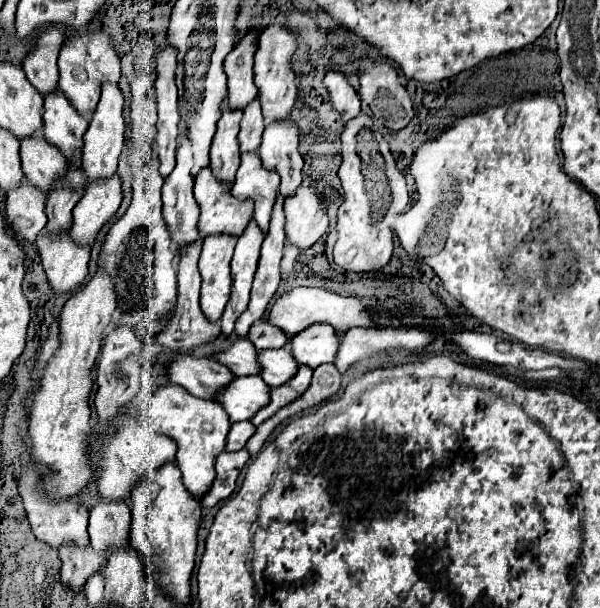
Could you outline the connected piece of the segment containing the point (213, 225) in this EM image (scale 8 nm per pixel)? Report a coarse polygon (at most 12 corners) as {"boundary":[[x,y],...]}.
{"boundary":[[211,167],[195,177],[203,235],[239,235],[253,201],[233,197]]}

